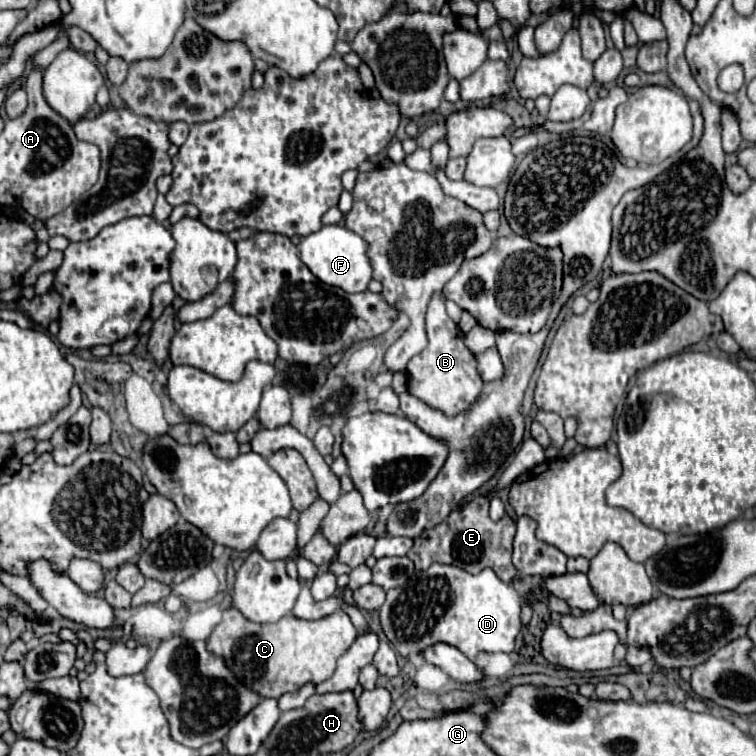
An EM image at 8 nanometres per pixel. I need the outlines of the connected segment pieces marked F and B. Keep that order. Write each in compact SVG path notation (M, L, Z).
M323 226L319 232L313 232L297 244L301 250L301 260L305 266L325 284L343 288L345 292L363 292L371 280L371 260L367 256L367 244L361 236L347 230L345 226Z
M441 292L433 294L427 308L427 336L429 336L427 348L421 354L413 356L407 364L409 372L407 390L413 396L427 402L429 406L445 412L447 416L453 416L457 412L467 410L475 402L475 398L481 392L483 380L477 374L475 356L463 344L463 332L445 312L445 296Z

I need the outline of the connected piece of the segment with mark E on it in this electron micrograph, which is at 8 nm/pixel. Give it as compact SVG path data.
M477 496L465 506L453 510L441 524L425 530L419 538L415 538L415 544L407 556L415 562L417 570L425 570L433 562L453 564L471 574L477 574L483 568L493 568L503 582L511 582L513 576L517 574L515 566L511 564L513 534L515 534L515 522L507 514L501 520L493 522L489 518L489 498Z

